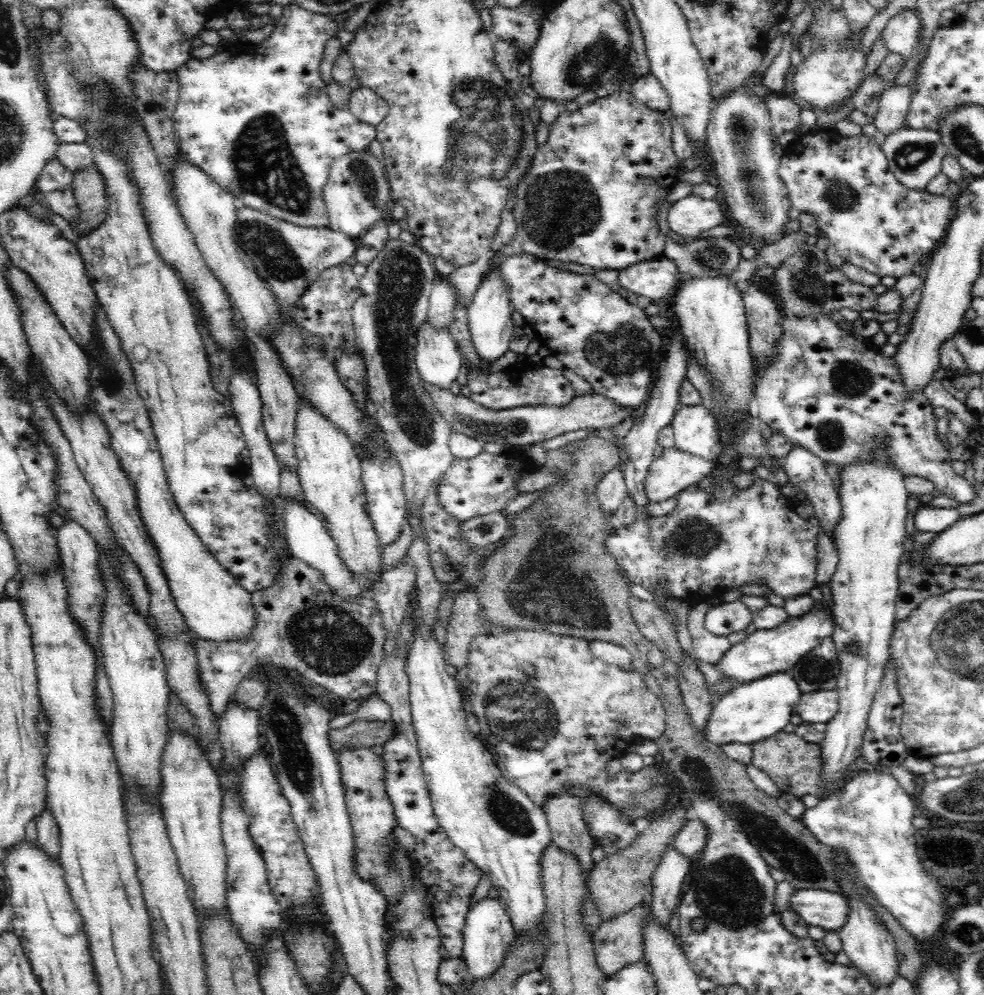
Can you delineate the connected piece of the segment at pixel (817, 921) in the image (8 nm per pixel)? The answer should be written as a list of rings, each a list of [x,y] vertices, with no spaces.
[[[824,889],[794,890],[787,908],[809,926],[835,932],[844,926],[850,914],[850,905],[844,896]]]

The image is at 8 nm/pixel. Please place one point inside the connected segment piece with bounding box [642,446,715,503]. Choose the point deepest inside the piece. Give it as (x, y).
(674, 470)

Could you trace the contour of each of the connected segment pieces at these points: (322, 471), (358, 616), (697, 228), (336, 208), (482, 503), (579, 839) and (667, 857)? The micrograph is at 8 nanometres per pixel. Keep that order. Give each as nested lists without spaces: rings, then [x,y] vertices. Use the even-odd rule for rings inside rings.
[[[298,400],[297,417],[294,433],[294,444],[296,447],[297,456],[297,476],[301,488],[304,492],[305,500],[307,500],[314,508],[322,513],[322,524],[324,528],[331,533],[332,540],[336,543],[336,548],[339,549],[339,556],[355,574],[356,578],[363,578],[364,581],[372,583],[372,588],[380,582],[384,570],[382,557],[383,549],[377,540],[377,534],[373,527],[373,522],[370,520],[367,511],[366,497],[364,494],[364,485],[362,484],[362,469],[361,460],[356,448],[348,440],[336,425],[329,421],[318,409],[313,409],[306,401]]]
[[[291,556],[273,579],[272,585],[263,591],[252,593],[252,605],[256,609],[256,632],[242,642],[206,642],[195,640],[196,663],[199,664],[199,681],[210,697],[211,712],[216,724],[221,714],[230,704],[242,679],[250,676],[256,662],[275,662],[288,671],[298,671],[308,682],[324,686],[340,698],[360,700],[374,692],[377,686],[377,674],[382,661],[385,635],[382,618],[376,602],[371,595],[362,595],[354,603],[338,599],[328,585],[321,579],[321,573],[312,569],[302,559]]]
[[[692,195],[671,204],[666,217],[670,231],[686,241],[698,239],[700,235],[727,222],[722,204]]]
[[[365,150],[351,151],[337,157],[323,186],[323,199],[329,218],[328,229],[342,232],[356,240],[362,234],[366,234],[377,220],[384,216],[389,217],[391,188],[385,167]]]
[[[515,448],[506,449],[499,454],[484,450],[468,460],[453,457],[451,466],[436,481],[438,503],[444,513],[460,522],[491,512],[503,513],[506,504],[522,494],[517,488],[518,481],[526,473],[534,473],[539,468],[524,453],[519,455]]]
[[[566,793],[552,796],[543,803],[548,828],[551,829],[551,842],[578,859],[585,874],[590,874],[594,862],[591,851],[595,848],[592,837],[582,821],[582,801]]]
[[[672,844],[652,874],[651,912],[655,916],[655,922],[661,926],[668,925],[672,912],[681,903],[691,863],[692,858],[680,855]]]

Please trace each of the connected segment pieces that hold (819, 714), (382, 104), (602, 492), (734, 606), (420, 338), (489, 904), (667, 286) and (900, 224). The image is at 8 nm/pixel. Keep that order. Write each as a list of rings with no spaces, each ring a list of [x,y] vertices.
[[[819,689],[803,694],[796,714],[806,724],[827,724],[838,711],[838,693],[835,690]]]
[[[362,86],[352,91],[348,112],[365,125],[376,127],[389,114],[389,105],[370,88]]]
[[[616,467],[607,472],[595,485],[595,497],[604,513],[614,514],[622,504],[627,486],[622,471]]]
[[[717,601],[704,621],[704,628],[715,636],[726,636],[746,629],[754,622],[753,612],[740,601]]]
[[[425,320],[417,331],[415,363],[424,384],[450,390],[463,362],[447,327],[436,329]]]
[[[484,897],[471,904],[463,926],[463,960],[474,979],[486,979],[495,974],[495,968],[515,939],[511,918],[497,897]]]
[[[670,259],[642,261],[619,270],[620,286],[626,290],[659,301],[671,294],[678,282],[678,269]]]
[[[834,129],[819,130],[815,135],[803,134],[790,145],[790,150],[786,151],[788,154],[782,158],[782,164],[777,169],[777,174],[784,181],[792,207],[794,209],[798,208],[800,212],[812,212],[812,214],[818,216],[818,226],[826,232],[830,243],[838,251],[842,260],[845,261],[844,264],[853,264],[858,268],[863,268],[870,274],[876,274],[878,277],[893,276],[894,278],[900,278],[900,276],[912,274],[912,266],[919,263],[918,260],[920,260],[922,254],[930,255],[943,244],[942,241],[946,237],[948,226],[951,223],[952,204],[950,200],[944,196],[934,196],[927,189],[907,189],[904,185],[901,185],[888,169],[887,158],[882,153],[881,148],[874,144],[874,140],[864,138],[862,135],[842,137]]]

